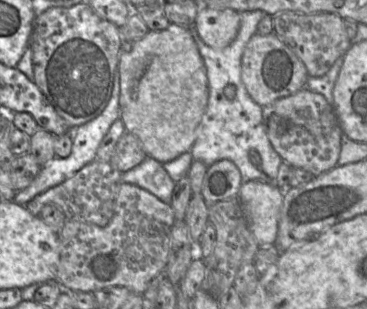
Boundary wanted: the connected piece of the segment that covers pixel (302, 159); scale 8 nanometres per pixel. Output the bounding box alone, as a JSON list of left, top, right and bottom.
[262,87,343,177]

